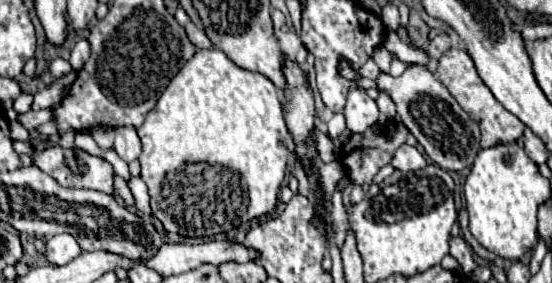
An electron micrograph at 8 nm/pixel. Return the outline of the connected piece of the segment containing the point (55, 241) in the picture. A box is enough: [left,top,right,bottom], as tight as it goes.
[48,235,82,263]

